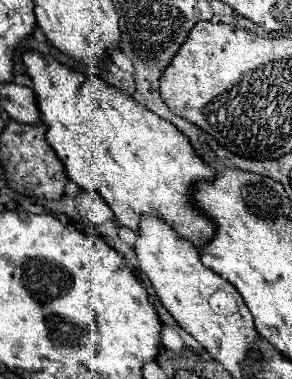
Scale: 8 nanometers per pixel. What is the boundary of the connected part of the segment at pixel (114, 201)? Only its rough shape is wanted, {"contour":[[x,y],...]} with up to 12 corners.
{"contour":[[39,52],[33,80],[69,180],[119,226],[141,212],[195,246],[213,168],[171,122]]}

